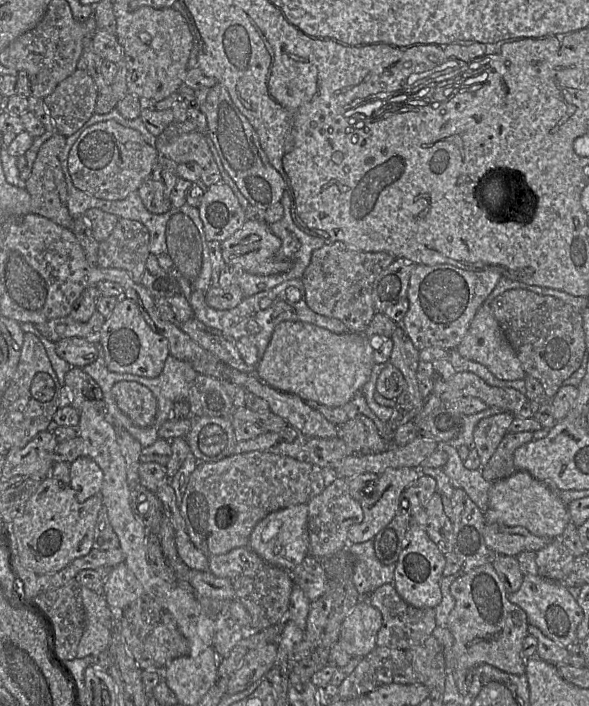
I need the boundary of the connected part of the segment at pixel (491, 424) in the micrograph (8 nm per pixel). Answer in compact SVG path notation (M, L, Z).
M502 412L480 420L473 433L473 448L477 451L481 470L486 466L495 453L498 445L508 433L508 428L513 422L515 415Z

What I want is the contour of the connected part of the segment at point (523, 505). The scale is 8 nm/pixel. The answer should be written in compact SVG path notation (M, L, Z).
M527 471L494 482L489 490L489 505L484 513L486 523L504 526L522 526L537 537L560 539L571 521L567 506L556 494L556 490L535 479Z

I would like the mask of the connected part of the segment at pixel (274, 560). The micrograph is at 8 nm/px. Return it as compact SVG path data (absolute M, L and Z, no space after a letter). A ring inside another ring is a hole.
M297 504L267 515L254 527L248 547L269 565L293 570L309 555L308 505Z

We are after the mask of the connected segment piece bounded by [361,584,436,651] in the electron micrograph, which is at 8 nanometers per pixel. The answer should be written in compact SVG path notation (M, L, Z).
M392 584L380 586L361 598L361 601L379 610L382 616L382 625L376 637L376 647L384 646L405 651L423 643L436 628L435 608L418 609L407 604L399 597Z

